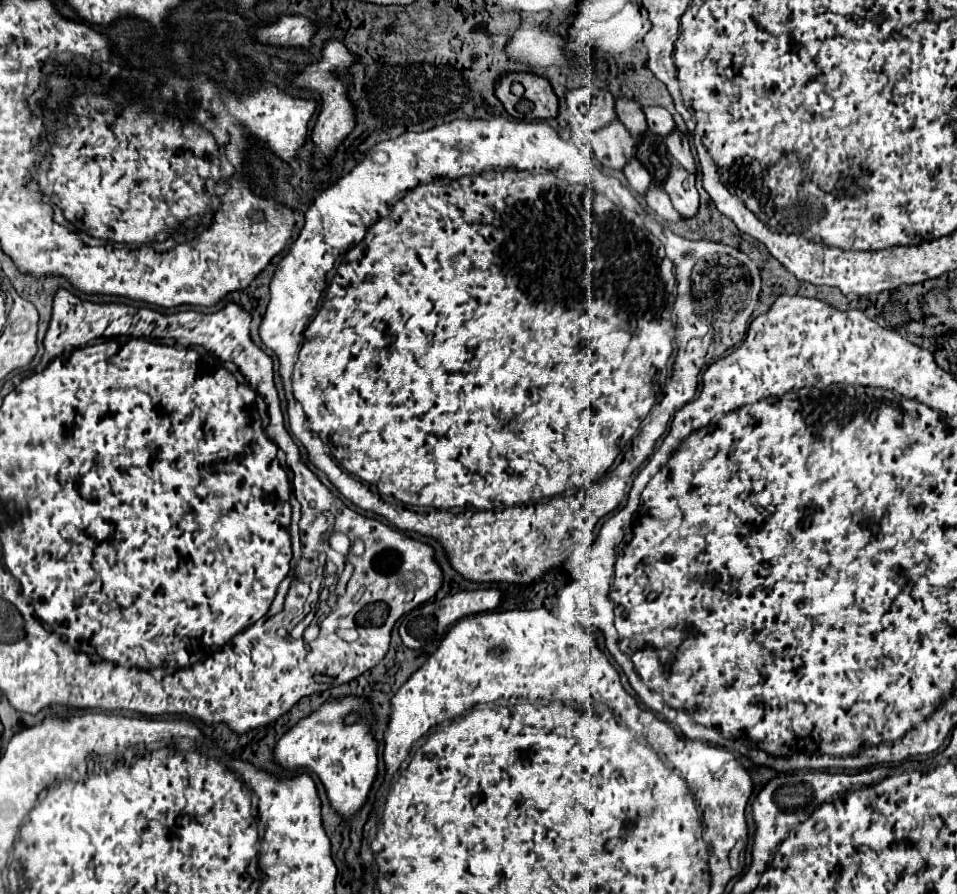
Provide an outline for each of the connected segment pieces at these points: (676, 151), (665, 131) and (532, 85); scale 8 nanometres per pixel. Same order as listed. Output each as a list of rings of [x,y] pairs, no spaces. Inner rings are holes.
[[[674,130],[666,138],[666,146],[668,146],[668,152],[678,160],[678,164],[684,166],[684,170],[696,174],[696,164],[694,164],[694,158],[690,154],[690,146],[688,146],[688,140],[686,140],[684,134],[680,134],[678,130]]]
[[[648,106],[648,108],[644,108],[644,114],[646,114],[648,128],[652,132],[660,134],[660,136],[668,136],[676,128],[672,116],[664,108],[660,108],[660,106]]]
[[[506,74],[502,82],[496,84],[496,96],[516,120],[550,120],[558,116],[558,98],[552,92],[552,86],[546,78],[534,74]],[[514,80],[524,86],[522,98],[510,92]]]

